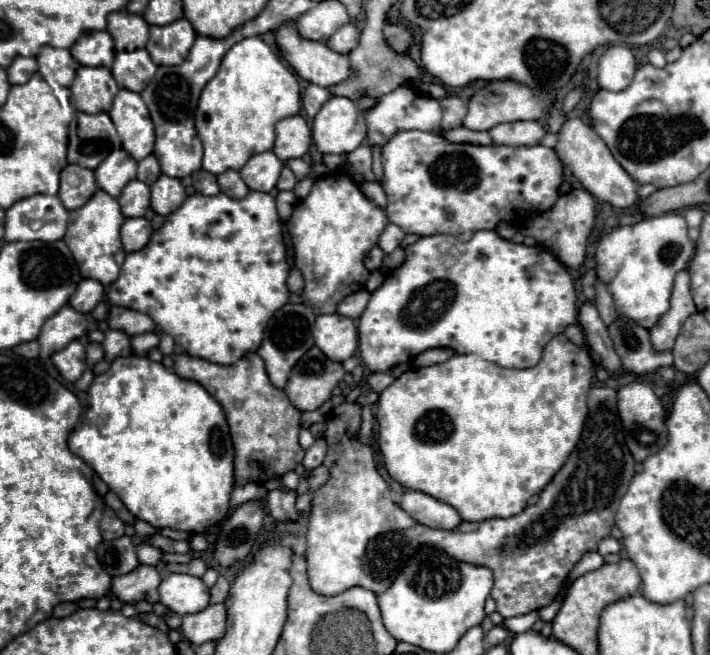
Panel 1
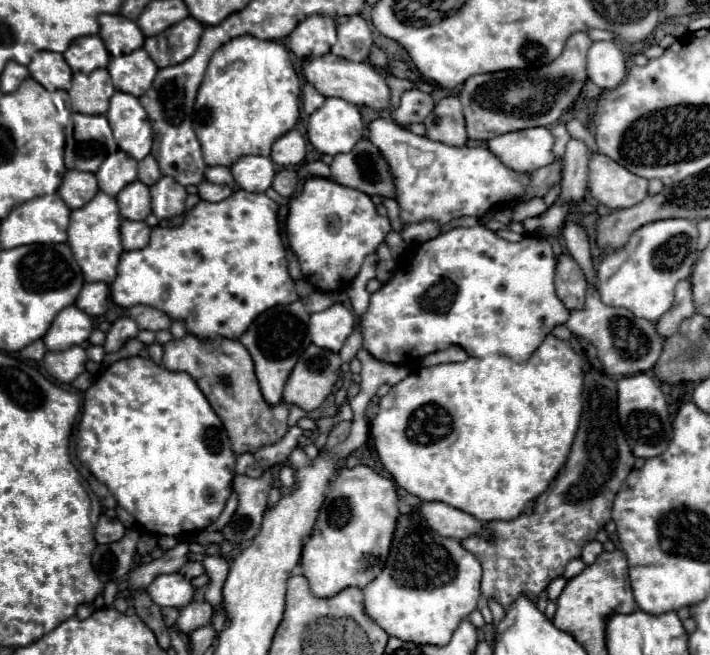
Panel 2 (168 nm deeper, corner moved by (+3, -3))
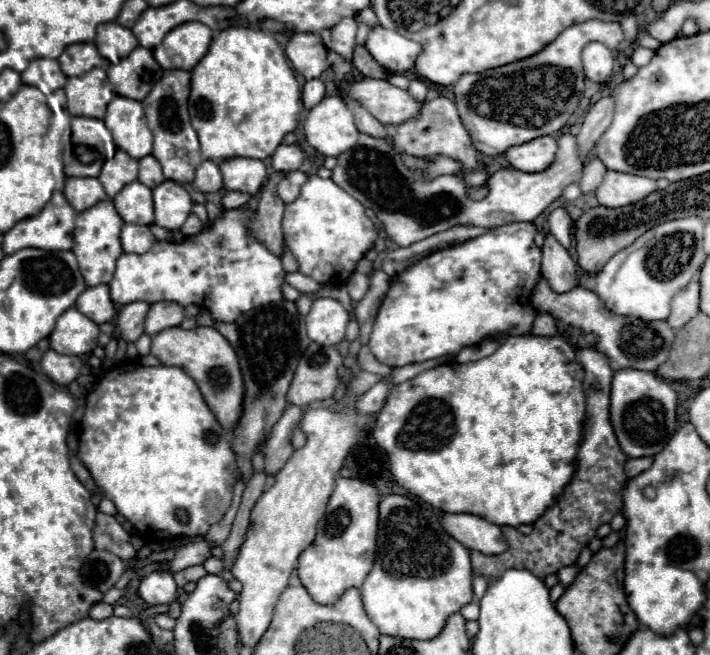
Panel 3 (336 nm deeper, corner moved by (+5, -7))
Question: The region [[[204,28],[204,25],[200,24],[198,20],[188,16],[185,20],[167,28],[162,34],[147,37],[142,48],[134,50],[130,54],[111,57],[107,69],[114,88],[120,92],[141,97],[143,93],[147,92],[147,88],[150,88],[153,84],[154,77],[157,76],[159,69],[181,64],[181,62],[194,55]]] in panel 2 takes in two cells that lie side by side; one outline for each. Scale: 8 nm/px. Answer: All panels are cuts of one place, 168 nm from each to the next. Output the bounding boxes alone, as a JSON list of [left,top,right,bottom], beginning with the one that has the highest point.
[[143,16,204,69],[107,47,159,97]]

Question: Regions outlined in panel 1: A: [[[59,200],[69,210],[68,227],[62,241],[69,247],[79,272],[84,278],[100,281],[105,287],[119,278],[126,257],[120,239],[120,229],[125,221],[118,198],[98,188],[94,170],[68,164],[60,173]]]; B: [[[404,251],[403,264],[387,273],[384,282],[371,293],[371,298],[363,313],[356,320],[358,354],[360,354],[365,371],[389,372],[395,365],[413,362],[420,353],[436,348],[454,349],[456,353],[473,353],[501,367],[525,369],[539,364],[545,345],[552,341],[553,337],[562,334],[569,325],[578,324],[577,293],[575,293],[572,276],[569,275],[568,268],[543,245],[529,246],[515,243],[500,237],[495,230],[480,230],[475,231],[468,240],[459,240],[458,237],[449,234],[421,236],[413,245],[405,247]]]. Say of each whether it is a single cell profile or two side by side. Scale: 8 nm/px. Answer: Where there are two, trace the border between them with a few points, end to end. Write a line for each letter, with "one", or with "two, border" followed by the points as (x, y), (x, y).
A: two, border (98, 188), (79, 208), (69, 211)
B: one

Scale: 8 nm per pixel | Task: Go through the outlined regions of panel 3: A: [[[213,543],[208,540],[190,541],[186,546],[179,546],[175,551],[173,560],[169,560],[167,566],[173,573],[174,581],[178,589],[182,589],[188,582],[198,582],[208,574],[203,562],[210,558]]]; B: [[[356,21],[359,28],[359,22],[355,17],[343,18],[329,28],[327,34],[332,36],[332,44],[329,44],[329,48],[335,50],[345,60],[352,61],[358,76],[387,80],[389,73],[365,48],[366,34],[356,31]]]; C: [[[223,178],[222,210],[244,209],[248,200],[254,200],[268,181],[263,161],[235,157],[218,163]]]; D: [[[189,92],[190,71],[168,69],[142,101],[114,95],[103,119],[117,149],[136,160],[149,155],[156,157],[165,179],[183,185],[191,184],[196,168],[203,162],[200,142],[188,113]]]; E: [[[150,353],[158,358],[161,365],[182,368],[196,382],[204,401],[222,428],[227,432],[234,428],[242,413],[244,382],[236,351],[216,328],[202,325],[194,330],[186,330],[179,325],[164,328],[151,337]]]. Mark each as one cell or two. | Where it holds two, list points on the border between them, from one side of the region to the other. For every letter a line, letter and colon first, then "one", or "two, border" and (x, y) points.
A: two, border (202, 565), (195, 564), (184, 567), (173, 573)
B: two, border (358, 32), (354, 46), (351, 60)
C: two, border (224, 191), (237, 190), (252, 193), (255, 196)
D: two, border (141, 101), (147, 127), (152, 135), (151, 154)
E: one

